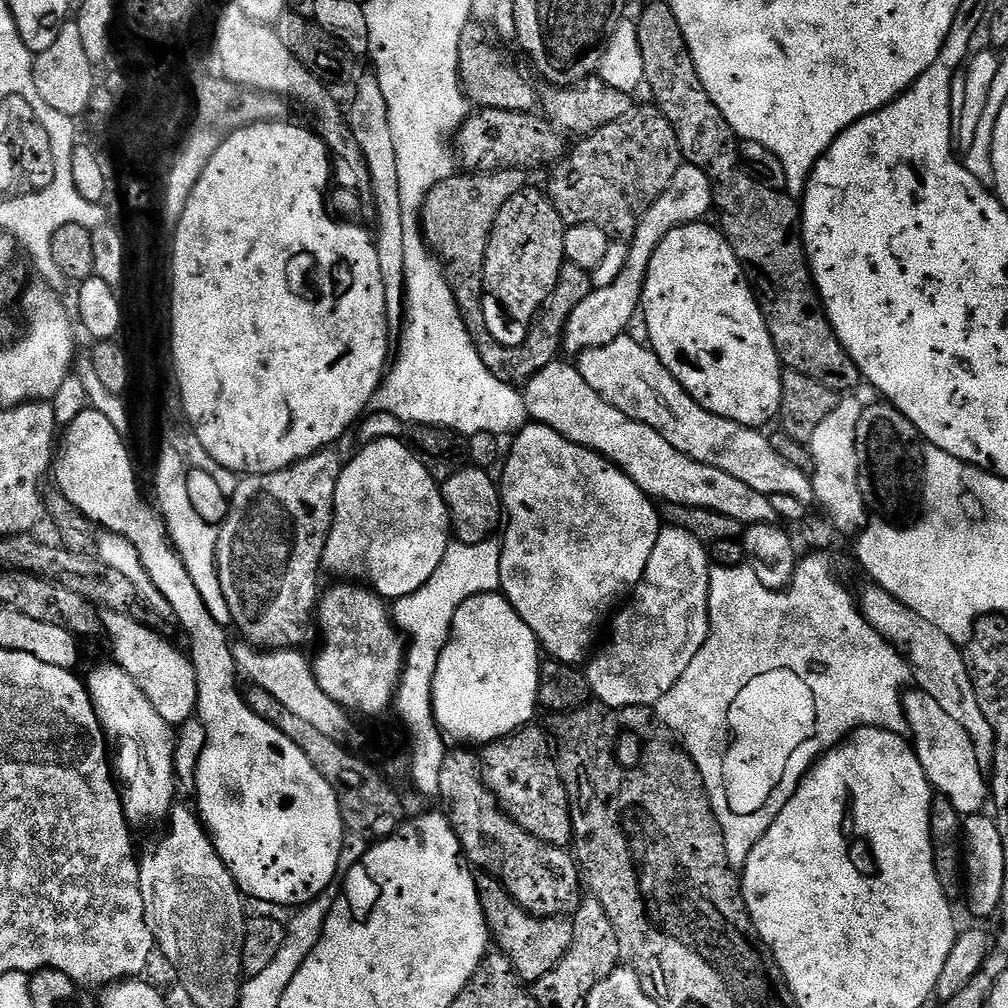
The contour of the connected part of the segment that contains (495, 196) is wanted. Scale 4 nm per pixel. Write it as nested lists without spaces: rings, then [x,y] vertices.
[[[502,169],[501,172],[481,172],[479,174],[453,174],[434,190],[428,192],[424,200],[424,208],[420,212],[422,235],[429,248],[440,258],[444,265],[444,274],[452,288],[454,298],[460,307],[462,318],[468,327],[468,333],[480,352],[482,362],[502,382],[513,386],[523,386],[546,366],[550,366],[562,352],[564,333],[568,327],[568,319],[572,312],[586,298],[586,294],[594,291],[592,274],[582,270],[582,266],[564,263],[562,274],[558,274],[558,286],[552,297],[548,299],[539,313],[540,328],[536,328],[528,336],[525,344],[517,348],[507,348],[499,344],[488,333],[488,324],[484,321],[484,308],[480,305],[480,295],[485,295],[484,263],[486,262],[486,246],[490,246],[490,234],[494,230],[494,222],[498,218],[498,210],[506,206],[514,194],[518,194],[526,186],[525,173],[521,169]]]

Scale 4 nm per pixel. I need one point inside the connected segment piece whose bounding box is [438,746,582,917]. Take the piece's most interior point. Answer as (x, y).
(544, 879)

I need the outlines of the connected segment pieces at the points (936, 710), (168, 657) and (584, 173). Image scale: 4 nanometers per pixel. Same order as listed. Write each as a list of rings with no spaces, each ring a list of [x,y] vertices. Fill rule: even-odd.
[[[919,690],[905,691],[902,697],[904,716],[908,720],[908,732],[916,756],[922,762],[922,770],[928,783],[943,799],[954,806],[961,817],[975,816],[985,811],[984,803],[990,800],[990,784],[986,779],[985,769],[978,762],[978,754],[974,750],[974,742],[970,742],[970,734],[930,698],[930,694]]]
[[[105,611],[103,635],[112,643],[111,659],[138,682],[142,694],[150,698],[150,706],[162,714],[167,724],[179,726],[187,722],[196,707],[196,668],[187,651],[175,648],[164,636],[159,636],[143,620],[120,612]]]
[[[649,106],[649,108],[637,107],[626,118],[622,118],[618,122],[610,122],[610,126],[602,126],[597,132],[588,133],[577,144],[580,145],[576,149],[573,147],[564,159],[555,165],[554,171],[556,173],[553,174],[552,181],[546,185],[546,191],[552,199],[554,210],[558,210],[558,214],[564,219],[565,225],[589,224],[606,230],[609,237],[630,238],[634,234],[634,230],[638,230],[638,222],[644,217],[646,210],[650,210],[650,206],[654,206],[654,202],[662,194],[662,190],[666,190],[666,186],[670,186],[670,178],[674,178],[674,174],[678,174],[680,169],[682,157],[678,146],[678,138],[674,134],[674,126],[670,126],[670,122],[660,113],[659,108],[655,106]]]

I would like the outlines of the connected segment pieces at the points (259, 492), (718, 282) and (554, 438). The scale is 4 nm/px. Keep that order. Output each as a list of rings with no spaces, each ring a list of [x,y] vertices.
[[[325,450],[277,472],[244,476],[241,484],[231,489],[228,516],[218,528],[216,565],[222,594],[226,594],[230,606],[231,623],[256,649],[291,649],[300,646],[308,636],[308,623],[313,623],[318,607],[316,575],[322,572],[324,544],[332,528],[334,494],[341,467],[342,459],[336,450]]]
[[[697,222],[682,226],[678,230],[670,230],[670,234],[666,234],[666,238],[662,238],[662,246],[658,246],[658,250],[654,250],[654,258],[650,258],[650,270],[646,274],[642,301],[642,320],[643,316],[644,328],[648,331],[647,343],[652,351],[656,353],[656,357],[662,362],[662,366],[666,366],[666,370],[670,370],[670,374],[674,374],[676,381],[703,408],[710,410],[710,414],[718,414],[722,418],[733,420],[742,426],[757,430],[763,429],[765,427],[763,424],[770,423],[772,419],[775,421],[780,416],[780,403],[783,396],[782,361],[780,355],[776,352],[772,335],[766,326],[764,315],[760,309],[760,302],[756,298],[756,293],[745,273],[744,267],[740,265],[740,260],[734,254],[734,250],[728,244],[728,239],[720,231],[719,227],[712,225],[711,228],[708,222]]]
[[[529,422],[519,432],[515,433],[511,437],[511,440],[512,449],[509,452],[507,449],[506,459],[502,464],[502,469],[504,468],[502,503],[504,505],[506,523],[502,528],[504,536],[502,535],[502,574],[500,575],[500,587],[503,595],[507,596],[508,601],[511,602],[512,609],[524,619],[526,626],[530,626],[530,630],[534,630],[534,634],[537,640],[540,641],[543,651],[551,659],[561,660],[563,664],[580,666],[585,663],[586,657],[593,647],[592,639],[596,636],[596,627],[604,619],[605,623],[609,619],[613,609],[639,584],[642,574],[646,570],[646,562],[650,562],[650,550],[654,550],[654,542],[658,542],[658,534],[662,527],[662,517],[652,497],[646,495],[617,464],[611,464],[607,458],[599,456],[594,450],[583,448],[574,442],[570,442],[562,434],[558,434],[558,430],[550,430],[550,426],[546,426],[545,424]]]

